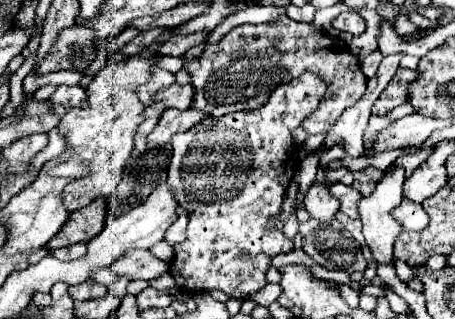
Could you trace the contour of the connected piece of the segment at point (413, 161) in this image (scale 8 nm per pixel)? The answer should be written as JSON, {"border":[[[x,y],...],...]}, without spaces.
{"border":[[[419,151],[419,153],[405,155],[405,157],[397,159],[397,161],[393,163],[393,167],[403,167],[407,173],[411,173],[413,169],[417,169],[417,167],[427,159],[427,155],[429,155],[429,151]]]}

